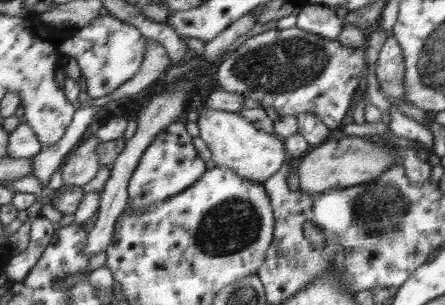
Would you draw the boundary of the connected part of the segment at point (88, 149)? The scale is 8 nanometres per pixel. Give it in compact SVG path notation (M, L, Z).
M96 135L88 138L85 143L75 148L75 153L65 159L59 169L65 185L84 189L85 185L97 175L100 165L95 155L95 148L99 143L100 140L96 138Z

